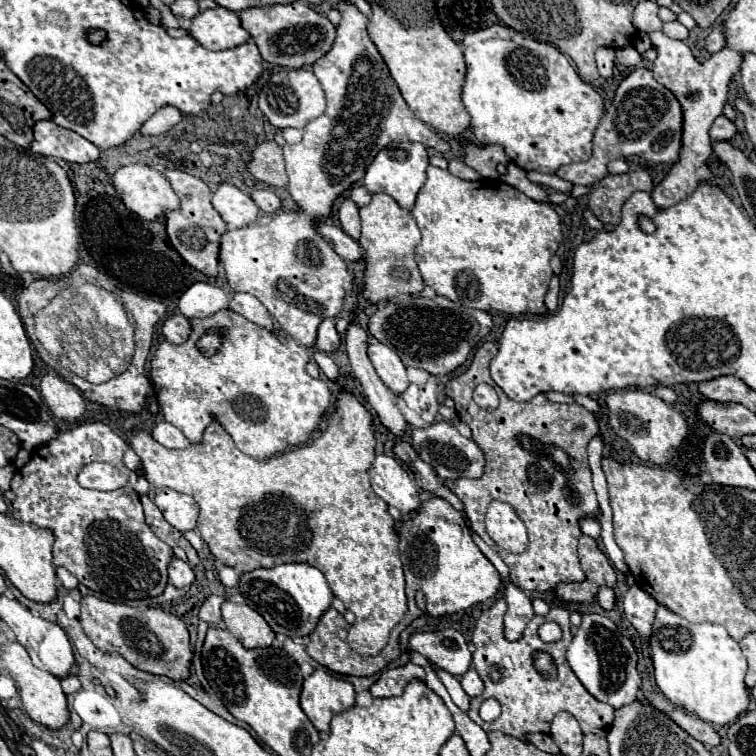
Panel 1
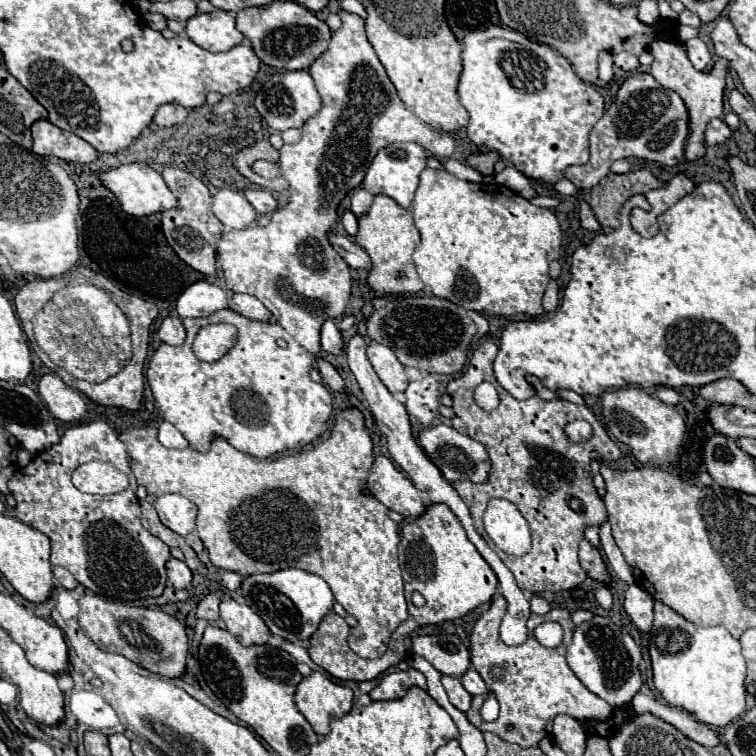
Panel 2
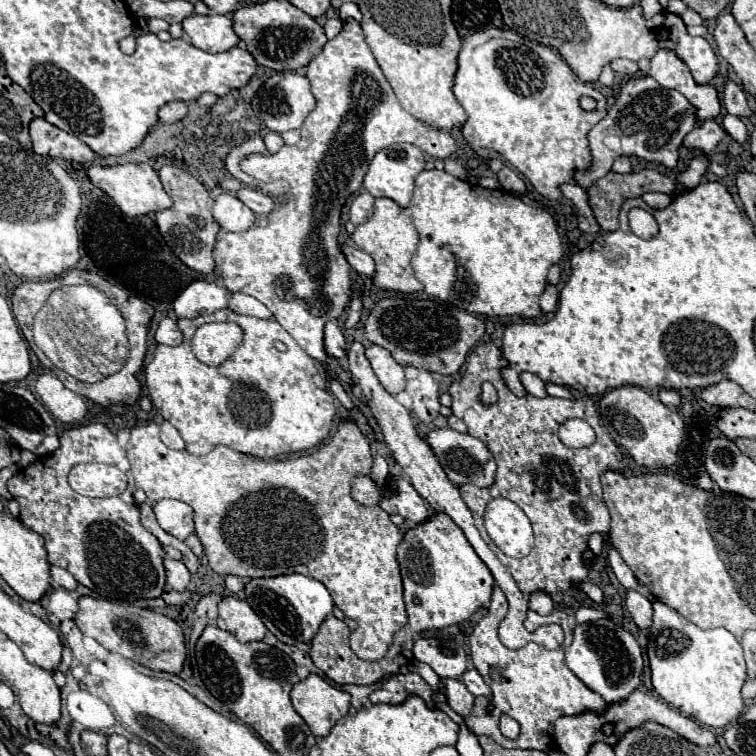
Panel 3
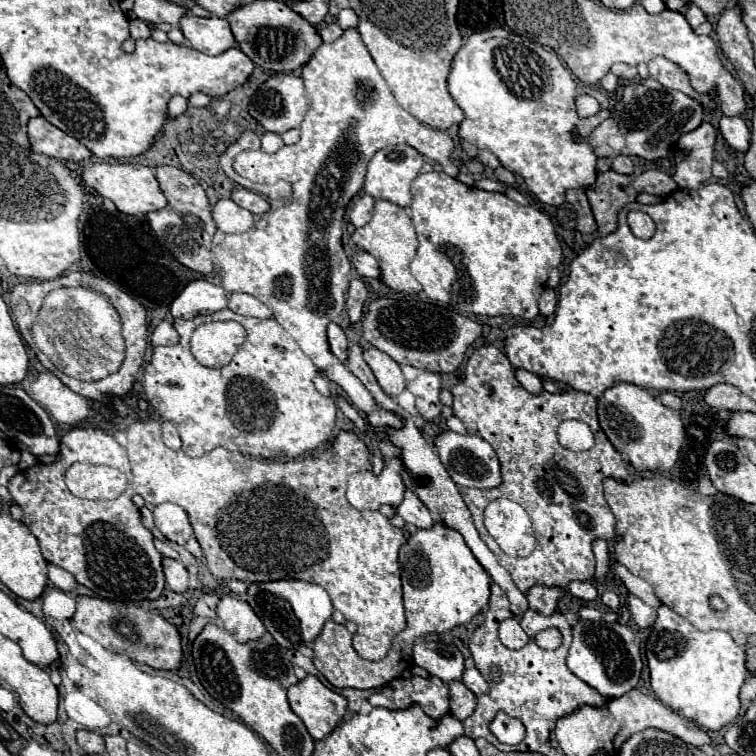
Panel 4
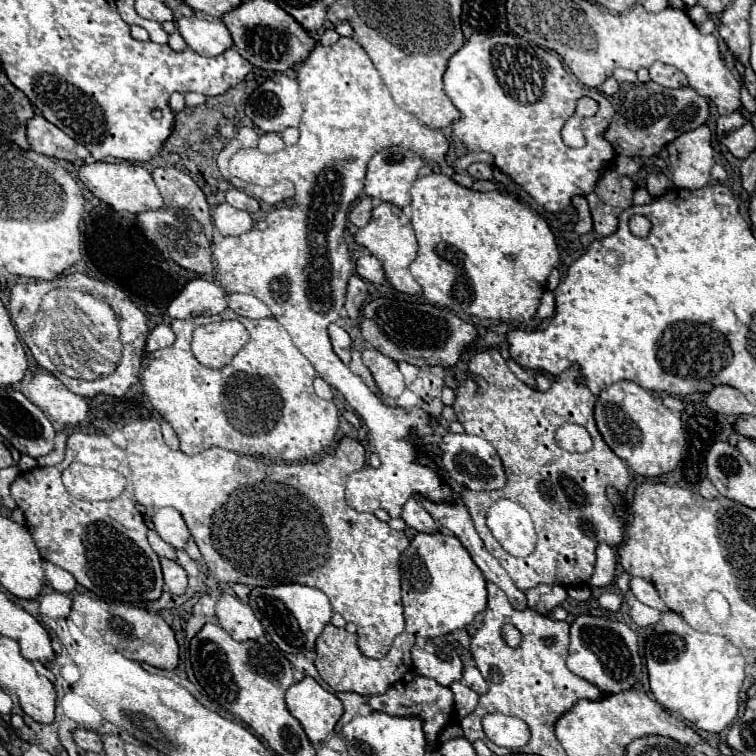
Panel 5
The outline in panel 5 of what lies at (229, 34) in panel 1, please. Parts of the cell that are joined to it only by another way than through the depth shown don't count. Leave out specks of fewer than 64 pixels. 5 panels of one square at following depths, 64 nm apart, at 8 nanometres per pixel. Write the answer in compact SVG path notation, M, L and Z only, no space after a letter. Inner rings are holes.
M196 16L190 18L180 18L176 22L178 32L182 34L182 38L186 40L186 44L190 46L190 50L202 54L202 56L218 56L224 50L232 48L232 36L228 32L228 28L224 26L222 20L200 20Z

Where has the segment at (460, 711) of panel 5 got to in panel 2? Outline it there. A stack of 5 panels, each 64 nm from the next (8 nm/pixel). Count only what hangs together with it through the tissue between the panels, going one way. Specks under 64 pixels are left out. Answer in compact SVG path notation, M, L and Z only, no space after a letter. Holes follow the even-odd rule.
M442 676L442 684L444 684L446 692L448 692L450 702L452 702L452 704L454 704L458 710L468 712L472 696L470 696L470 694L464 690L464 686L460 684L460 680L458 680L458 678L454 678L454 676Z

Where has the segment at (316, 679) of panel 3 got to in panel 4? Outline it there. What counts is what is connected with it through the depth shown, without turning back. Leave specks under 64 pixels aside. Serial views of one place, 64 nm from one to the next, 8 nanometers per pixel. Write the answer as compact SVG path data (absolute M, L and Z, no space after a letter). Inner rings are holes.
M312 674L288 688L288 702L314 740L328 736L348 710L348 700Z

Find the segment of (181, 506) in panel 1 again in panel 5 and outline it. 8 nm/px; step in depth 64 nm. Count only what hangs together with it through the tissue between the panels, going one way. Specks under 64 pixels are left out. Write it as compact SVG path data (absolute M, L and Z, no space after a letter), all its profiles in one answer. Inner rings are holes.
M158 508L152 516L152 522L156 526L158 536L178 550L184 548L192 536L188 532L188 526L184 524L184 518L180 516L180 512L176 512L176 508Z

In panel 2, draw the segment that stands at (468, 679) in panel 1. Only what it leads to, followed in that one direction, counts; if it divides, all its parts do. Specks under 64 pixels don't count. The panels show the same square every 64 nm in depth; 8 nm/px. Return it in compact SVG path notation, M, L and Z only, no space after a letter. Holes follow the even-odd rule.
M470 668L470 670L462 676L462 686L464 686L464 688L466 688L466 692L468 692L468 694L472 694L472 696L478 696L478 694L488 692L488 688L486 688L484 680L480 678L480 674L478 674L474 668Z

